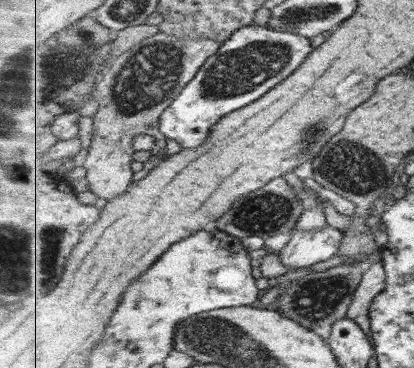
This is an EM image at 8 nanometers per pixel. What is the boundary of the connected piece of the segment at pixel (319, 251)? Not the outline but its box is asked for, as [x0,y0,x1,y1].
[279,225,343,270]

